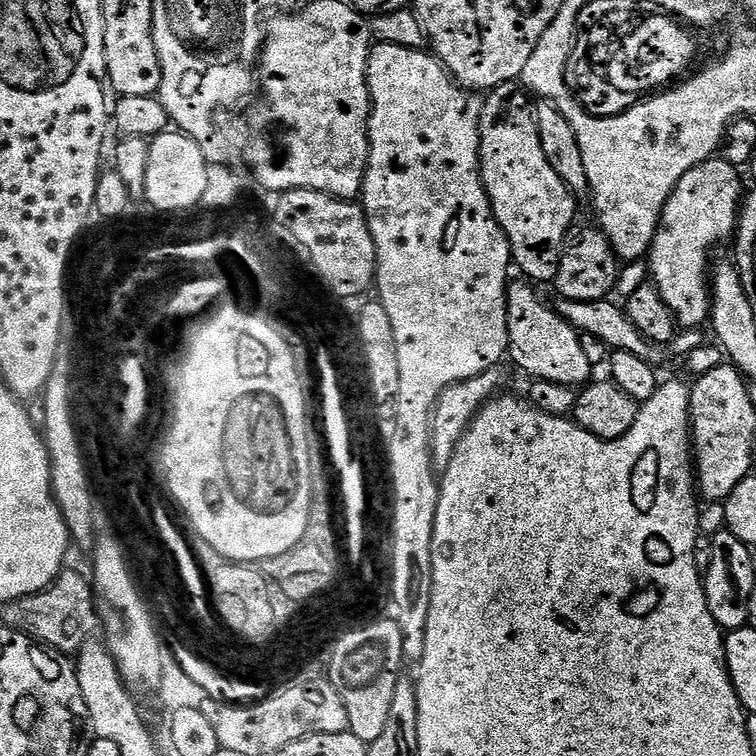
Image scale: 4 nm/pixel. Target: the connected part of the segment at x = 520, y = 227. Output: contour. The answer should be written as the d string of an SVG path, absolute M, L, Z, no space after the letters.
M519 83L503 84L491 89L484 100L484 109L480 119L480 177L488 200L492 203L492 212L496 221L508 235L512 247L512 258L515 267L521 268L529 281L555 281L558 274L558 262L562 258L564 236L572 227L576 216L577 197L554 174L554 166L546 162L546 153L542 151L542 142L538 138L538 126L530 96Z

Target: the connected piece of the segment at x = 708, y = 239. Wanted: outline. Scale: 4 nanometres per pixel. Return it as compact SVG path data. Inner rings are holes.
M722 158L707 160L681 178L662 210L646 263L651 283L676 315L681 329L699 329L700 324L709 323L712 297L708 251L723 240L733 239L742 207L740 176L741 169Z

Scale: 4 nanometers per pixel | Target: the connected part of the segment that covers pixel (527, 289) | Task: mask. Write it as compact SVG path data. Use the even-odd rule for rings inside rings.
M513 279L506 294L506 326L508 327L507 359L513 360L532 380L584 386L593 379L594 367L586 358L580 341L581 333L559 315L552 304L540 300L527 279Z

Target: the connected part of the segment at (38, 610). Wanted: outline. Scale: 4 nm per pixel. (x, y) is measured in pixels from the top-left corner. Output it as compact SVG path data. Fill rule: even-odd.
M61 571L49 588L3 605L3 623L49 649L61 654L76 654L98 632L98 601L89 577L85 573L83 576L80 572L68 571Z

